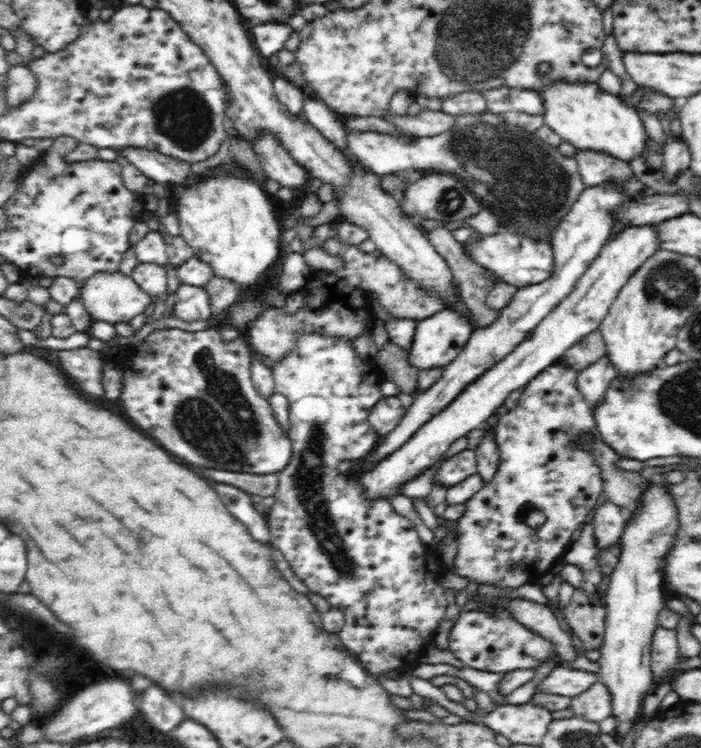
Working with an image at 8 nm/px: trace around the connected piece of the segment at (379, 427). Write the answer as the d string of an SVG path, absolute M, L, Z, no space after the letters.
M389 396L378 401L368 415L368 422L380 435L394 430L404 416L405 408L397 396Z

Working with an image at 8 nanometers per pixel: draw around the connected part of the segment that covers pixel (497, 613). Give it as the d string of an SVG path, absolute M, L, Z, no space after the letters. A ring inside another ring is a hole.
M493 608L493 611L470 610L469 612L463 612L450 630L448 649L466 667L486 672L507 673L518 669L536 669L541 663L556 658L556 649L554 649L552 641L524 627L513 618L509 610Z

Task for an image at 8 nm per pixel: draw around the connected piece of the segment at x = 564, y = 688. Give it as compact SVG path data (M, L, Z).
M557 665L543 680L540 680L537 691L574 698L596 681L598 681L597 673Z

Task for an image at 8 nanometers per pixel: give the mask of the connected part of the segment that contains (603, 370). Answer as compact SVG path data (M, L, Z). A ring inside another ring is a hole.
M608 355L602 356L579 372L576 387L592 410L603 399L606 389L616 375L616 367L608 359Z

